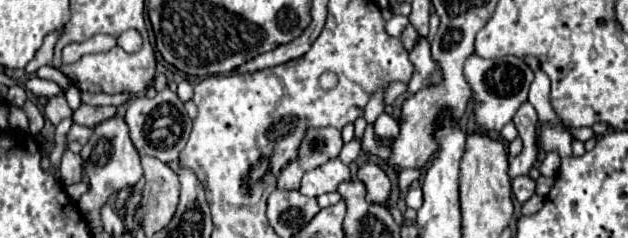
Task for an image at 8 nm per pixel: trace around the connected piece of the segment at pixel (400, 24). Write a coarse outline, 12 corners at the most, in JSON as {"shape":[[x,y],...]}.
{"shape":[[389,18],[385,28],[391,36],[399,36],[407,18]]}

